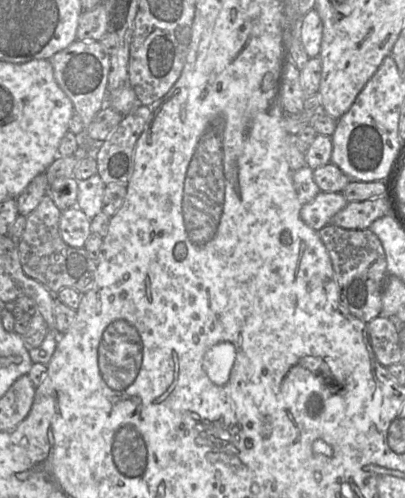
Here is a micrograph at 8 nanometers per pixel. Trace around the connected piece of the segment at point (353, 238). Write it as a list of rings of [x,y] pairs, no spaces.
[[[328,224],[318,234],[329,254],[341,300],[349,312],[368,323],[379,316],[387,280],[387,261],[379,238],[368,229],[344,229]]]

